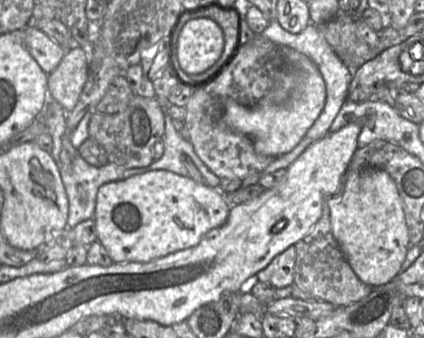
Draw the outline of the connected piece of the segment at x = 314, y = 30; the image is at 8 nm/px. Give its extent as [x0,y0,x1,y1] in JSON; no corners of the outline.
[241,20,353,187]

